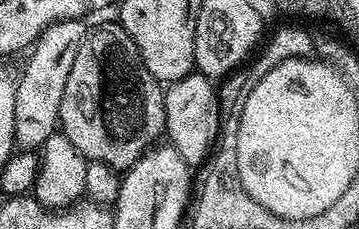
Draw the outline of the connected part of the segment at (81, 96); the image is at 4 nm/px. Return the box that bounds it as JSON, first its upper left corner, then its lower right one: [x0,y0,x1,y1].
[59,23,165,170]

